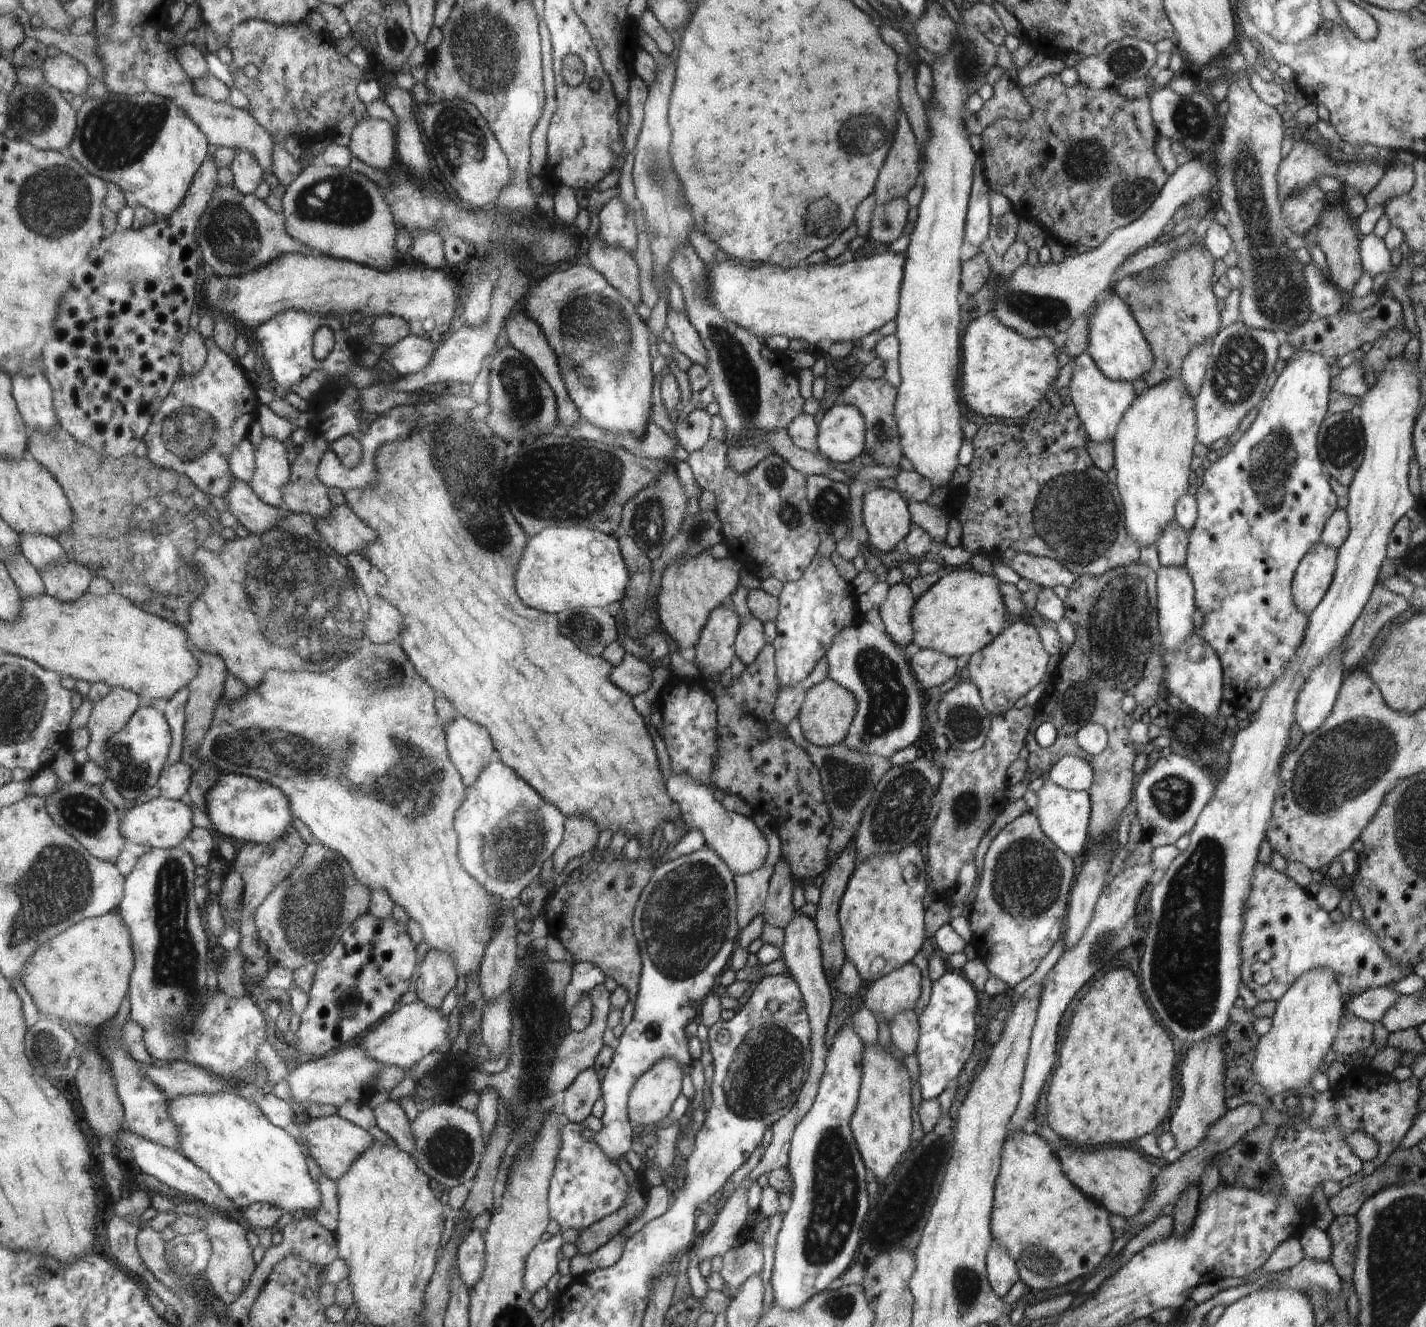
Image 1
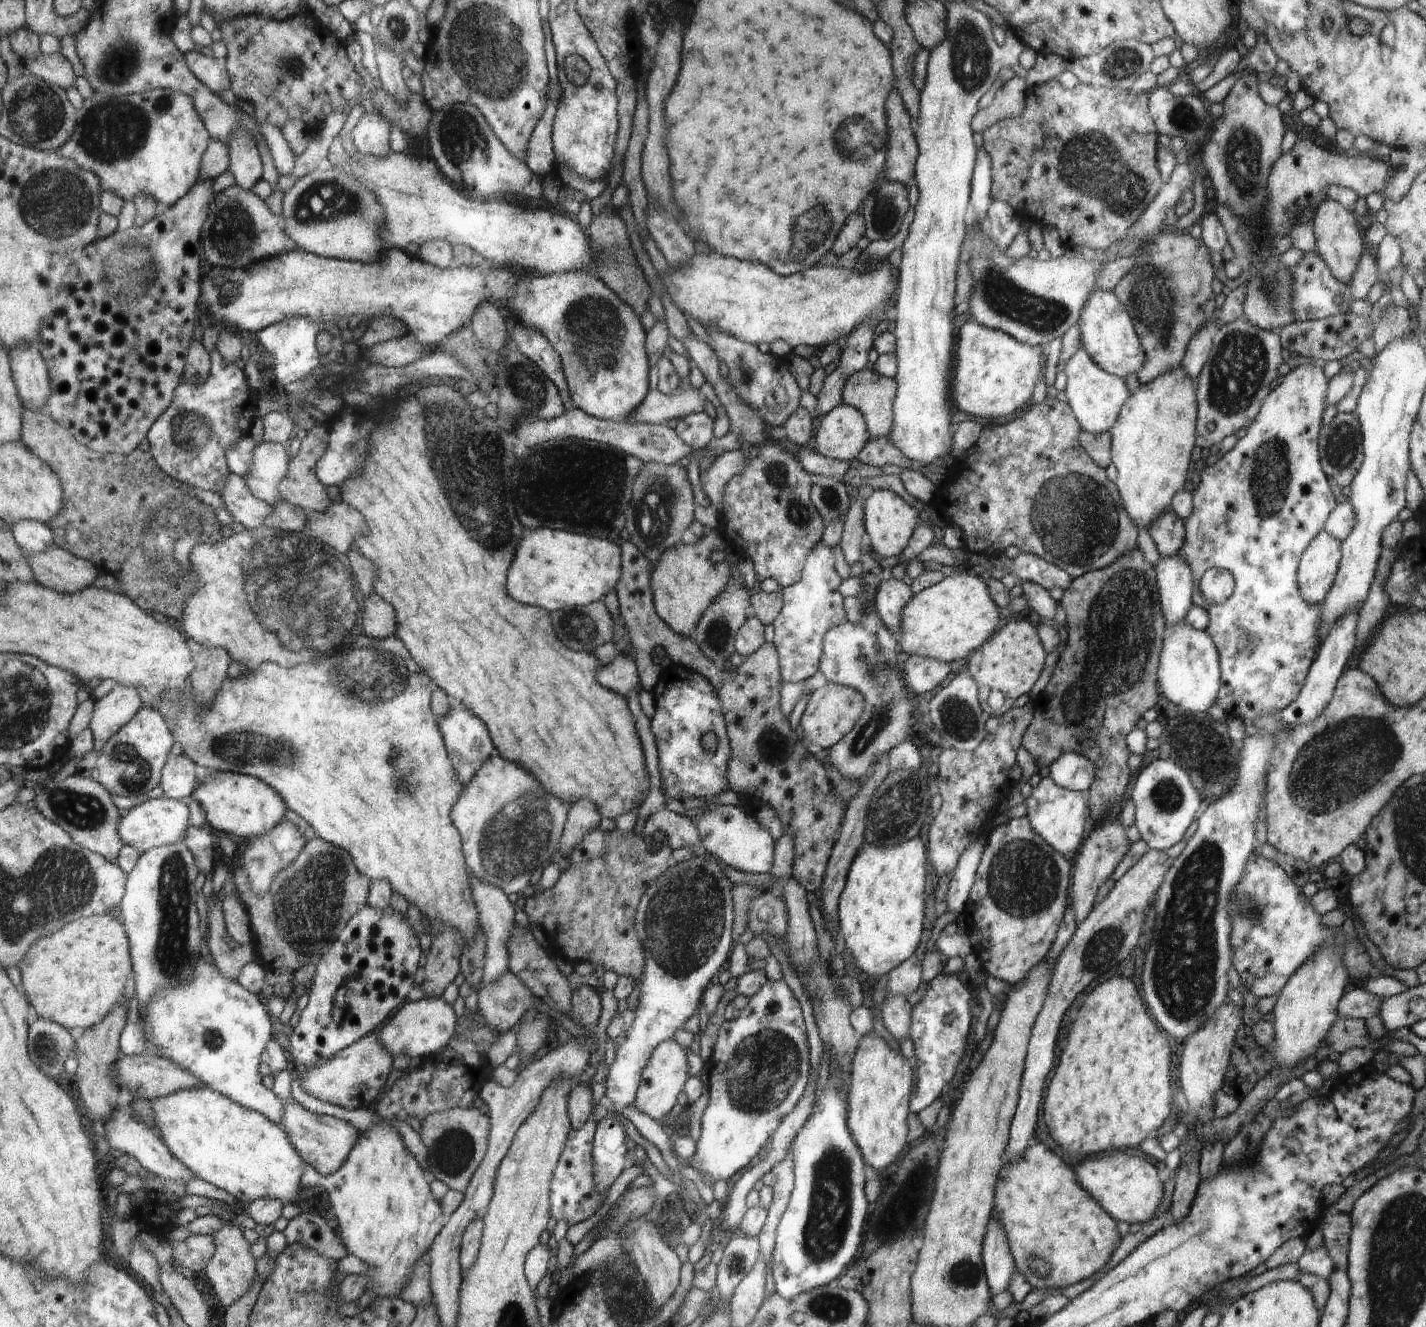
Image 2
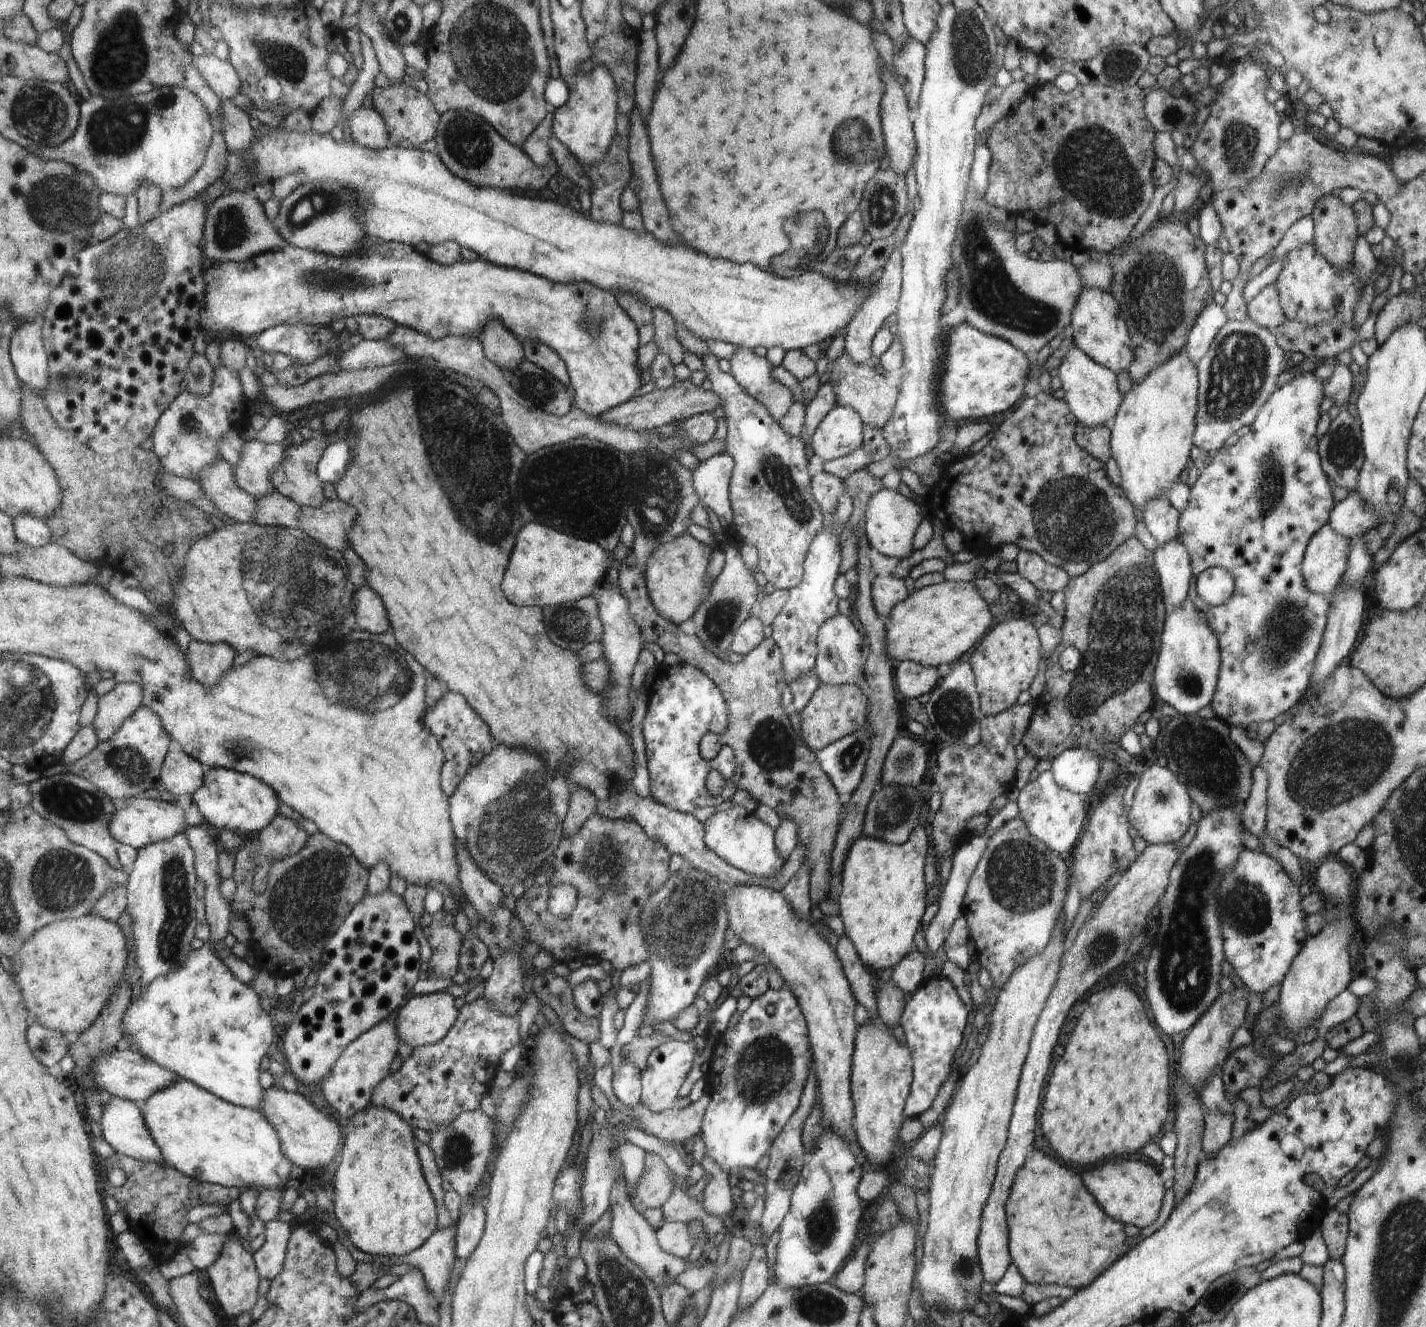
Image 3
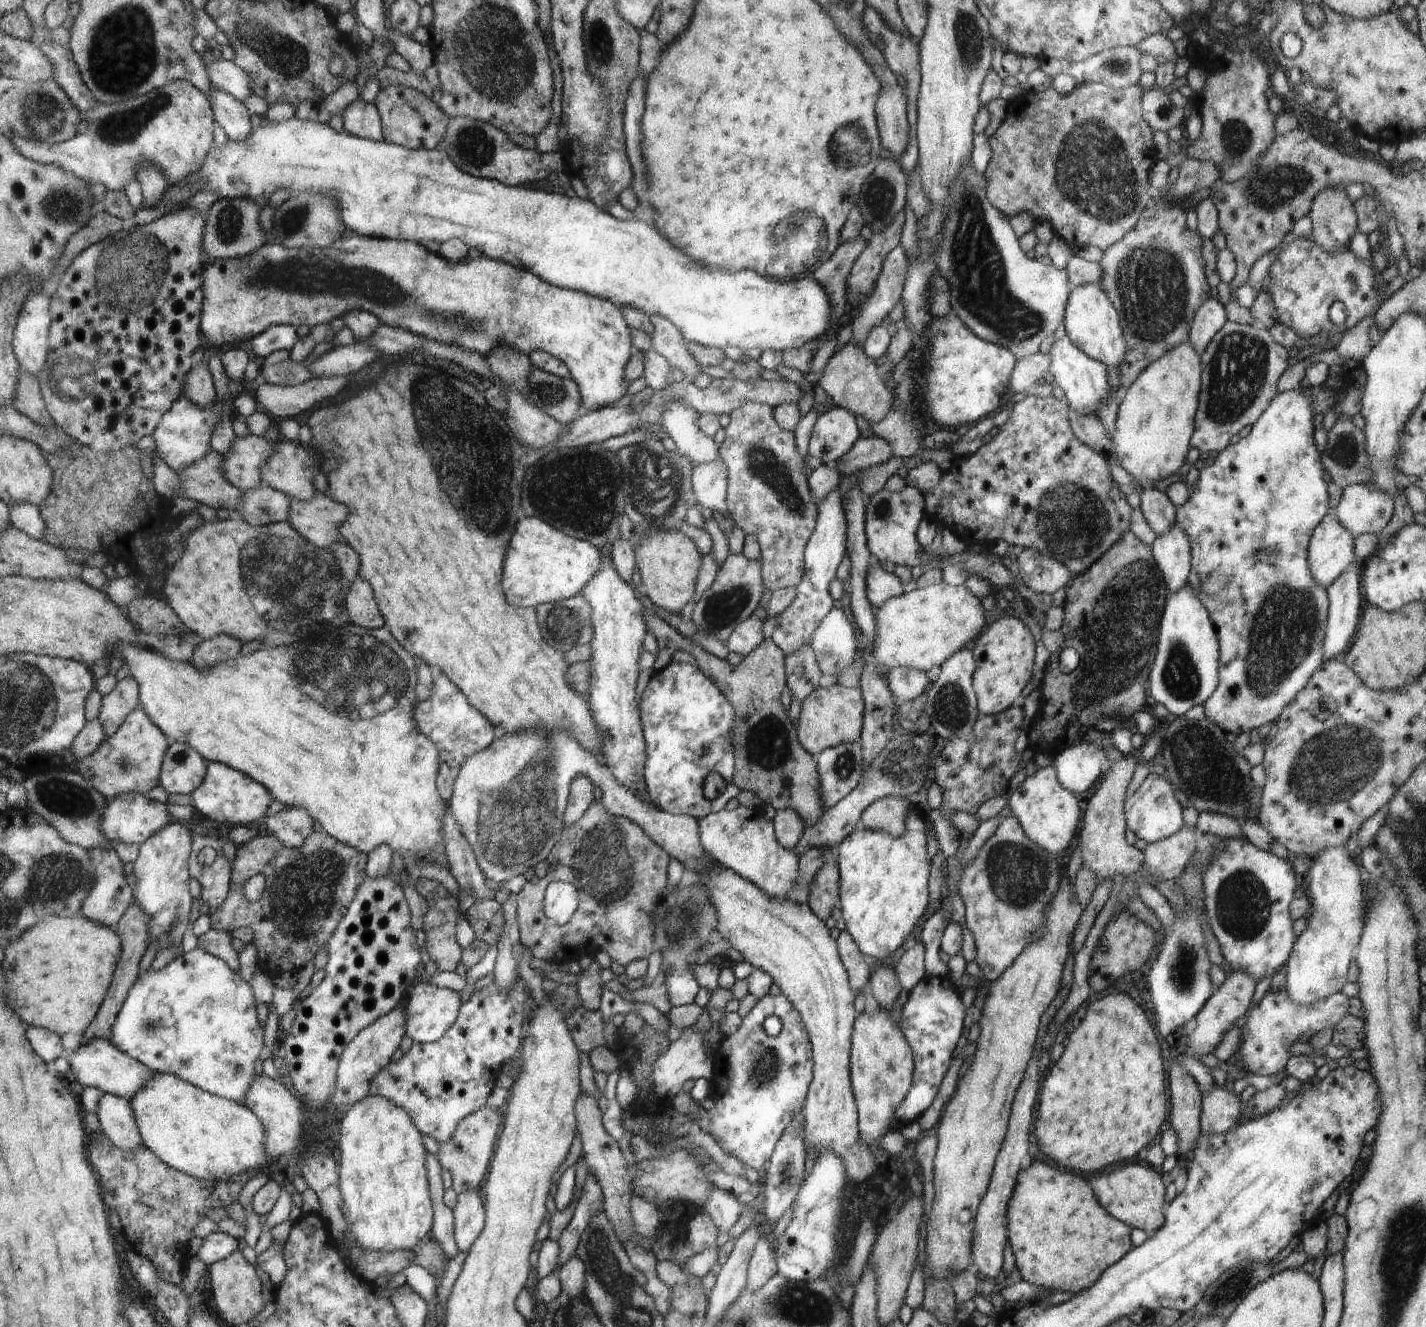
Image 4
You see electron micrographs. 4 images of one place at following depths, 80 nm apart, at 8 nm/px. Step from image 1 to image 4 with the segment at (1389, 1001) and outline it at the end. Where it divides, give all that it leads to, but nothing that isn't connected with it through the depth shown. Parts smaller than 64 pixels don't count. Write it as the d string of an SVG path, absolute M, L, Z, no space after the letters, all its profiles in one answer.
M1285 988L1266 995L1247 1012L1246 1024L1242 1026L1242 1046L1237 1052L1244 1068L1250 1068L1252 1075L1274 1075L1285 1070L1290 1061L1292 1044L1310 1041L1310 1038L1324 1030L1334 1028L1349 1012L1350 999L1342 992L1332 994L1314 1004L1302 1006L1286 994Z

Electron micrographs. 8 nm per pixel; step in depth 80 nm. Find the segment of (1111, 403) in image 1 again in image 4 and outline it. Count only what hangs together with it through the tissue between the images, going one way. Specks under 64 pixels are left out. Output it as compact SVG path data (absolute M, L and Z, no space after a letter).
M1068 336L1056 340L1050 348L1050 370L1054 376L1054 385L1059 386L1066 395L1069 408L1078 414L1098 414L1098 410L1110 400L1113 395L1109 385L1107 367L1100 361L1093 360L1082 349L1078 349Z

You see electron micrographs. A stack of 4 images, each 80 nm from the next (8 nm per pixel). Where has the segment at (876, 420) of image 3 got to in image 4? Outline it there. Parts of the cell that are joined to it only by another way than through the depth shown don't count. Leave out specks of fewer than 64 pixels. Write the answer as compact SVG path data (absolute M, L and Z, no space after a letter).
M851 339L846 346L835 352L828 362L821 379L823 391L834 400L834 404L849 409L854 415L863 417L868 423L876 424L892 411L892 393L877 374L873 359L866 356L860 344Z

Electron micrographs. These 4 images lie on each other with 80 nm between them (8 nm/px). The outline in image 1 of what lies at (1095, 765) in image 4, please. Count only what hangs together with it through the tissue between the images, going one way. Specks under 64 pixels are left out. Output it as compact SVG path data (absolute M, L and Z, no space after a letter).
M1072 754L1059 758L1051 766L1048 776L1054 784L1073 791L1088 791L1093 784L1092 765Z

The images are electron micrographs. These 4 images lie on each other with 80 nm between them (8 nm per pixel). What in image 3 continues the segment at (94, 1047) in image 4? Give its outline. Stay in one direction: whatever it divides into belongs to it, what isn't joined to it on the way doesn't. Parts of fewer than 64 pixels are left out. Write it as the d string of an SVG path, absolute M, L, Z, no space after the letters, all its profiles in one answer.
M119 1047L102 1055L93 1064L91 1072L95 1082L108 1094L136 1101L141 1107L147 1098L155 1095L158 1090L166 1088L178 1079L184 1079L170 1069L154 1062L151 1058L144 1056L140 1051L124 1047Z

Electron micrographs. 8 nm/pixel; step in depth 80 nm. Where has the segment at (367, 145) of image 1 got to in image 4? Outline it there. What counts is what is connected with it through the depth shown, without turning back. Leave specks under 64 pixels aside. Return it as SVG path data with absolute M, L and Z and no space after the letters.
M361 98L352 102L344 114L344 131L352 136L358 136L366 140L374 140L374 142L384 141L384 134L382 133L382 126L380 114L376 110L374 104L368 104Z

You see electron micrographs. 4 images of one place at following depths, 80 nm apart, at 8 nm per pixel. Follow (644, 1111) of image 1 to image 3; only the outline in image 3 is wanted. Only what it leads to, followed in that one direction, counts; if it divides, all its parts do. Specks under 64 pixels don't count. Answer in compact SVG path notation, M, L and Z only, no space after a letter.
M694 1040L664 1042L664 1044L653 1049L646 1060L646 1068L641 1071L641 1104L652 1112L666 1111L674 1104L678 1090L692 1068L692 1060L696 1056L696 1048L692 1046Z

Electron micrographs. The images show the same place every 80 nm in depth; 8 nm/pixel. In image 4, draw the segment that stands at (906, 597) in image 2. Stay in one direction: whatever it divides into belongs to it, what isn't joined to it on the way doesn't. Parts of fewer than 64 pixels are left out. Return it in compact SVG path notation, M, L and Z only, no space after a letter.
M870 564L866 574L866 596L874 610L880 608L886 600L902 596L904 590L898 576L886 572L880 564Z

